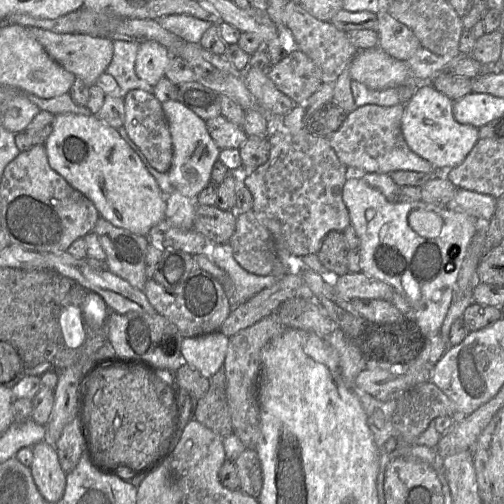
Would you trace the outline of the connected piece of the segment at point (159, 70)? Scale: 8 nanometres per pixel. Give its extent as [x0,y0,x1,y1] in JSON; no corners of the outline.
[135,42,171,87]

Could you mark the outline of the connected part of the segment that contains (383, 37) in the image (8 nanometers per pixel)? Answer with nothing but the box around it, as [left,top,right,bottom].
[377,10,421,61]

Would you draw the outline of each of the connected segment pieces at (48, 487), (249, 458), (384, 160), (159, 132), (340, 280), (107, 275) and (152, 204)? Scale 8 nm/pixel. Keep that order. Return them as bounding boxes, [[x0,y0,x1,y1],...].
[[30,441,66,502],[234,449,263,498],[328,104,438,174],[123,89,173,173],[334,271,394,301],[43,252,156,314],[44,115,167,236]]

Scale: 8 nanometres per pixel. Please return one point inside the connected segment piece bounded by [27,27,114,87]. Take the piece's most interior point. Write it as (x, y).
(87, 57)

